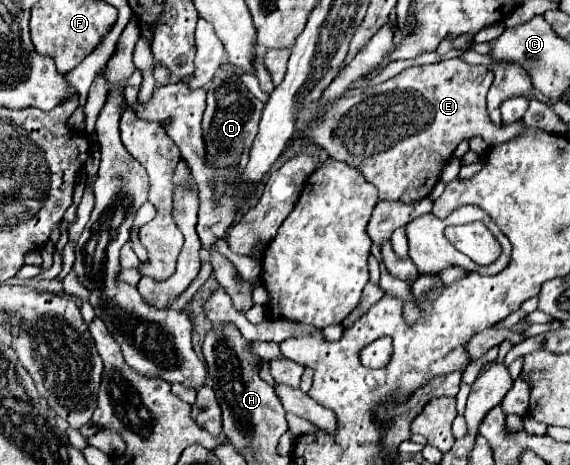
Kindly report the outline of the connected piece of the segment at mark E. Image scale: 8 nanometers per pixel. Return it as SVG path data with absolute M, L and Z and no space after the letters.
M460 59L440 61L438 65L434 63L434 65L410 67L384 83L350 89L346 95L338 99L338 103L326 109L326 117L322 117L322 123L314 125L314 129L310 129L306 137L312 143L326 149L332 159L346 161L356 169L362 169L366 181L378 187L380 197L384 201L400 201L412 205L430 195L430 191L440 179L440 173L448 157L454 153L454 149L462 139L480 135L488 145L494 145L494 143L506 143L530 129L526 127L524 121L516 121L510 125L506 123L494 125L490 121L486 113L486 93L492 85L492 79L494 73L488 67L468 65Z

